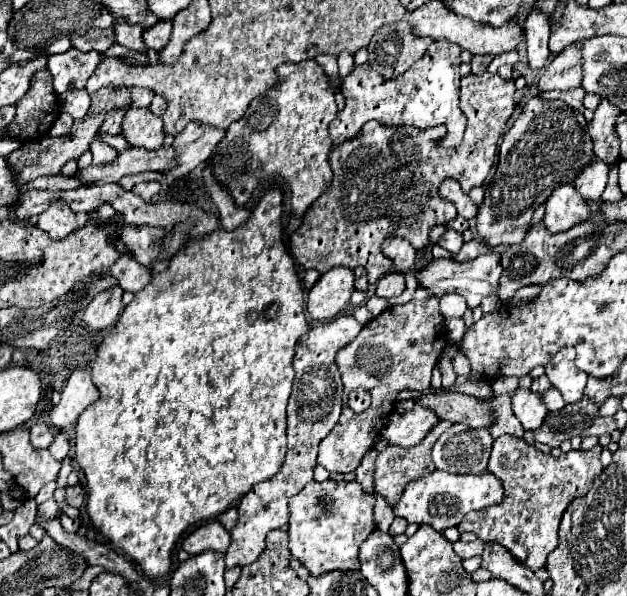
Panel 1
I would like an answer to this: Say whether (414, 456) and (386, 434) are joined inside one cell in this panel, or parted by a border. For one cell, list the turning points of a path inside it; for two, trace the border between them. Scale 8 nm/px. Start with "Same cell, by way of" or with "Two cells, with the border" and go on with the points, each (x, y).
Two cells, with the border (390, 445), (410, 448), (410, 446), (421, 443), (426, 434), (439, 422), (439, 419)

